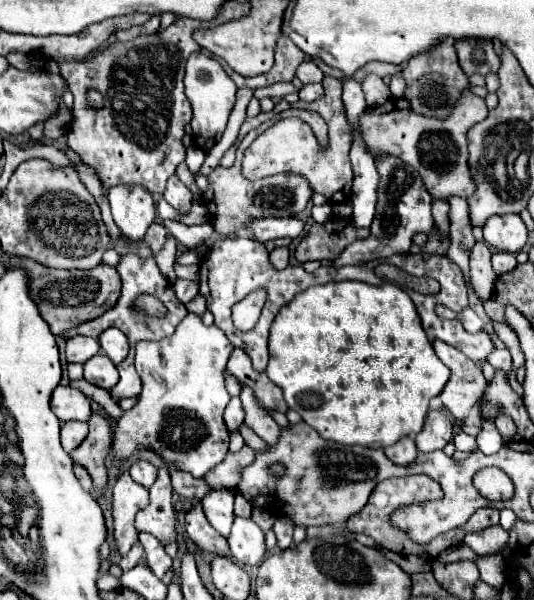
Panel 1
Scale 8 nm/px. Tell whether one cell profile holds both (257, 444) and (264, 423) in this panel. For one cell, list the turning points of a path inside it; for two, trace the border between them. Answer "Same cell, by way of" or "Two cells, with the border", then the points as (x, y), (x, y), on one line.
Two cells, with the border (245, 422), (247, 425), (251, 426), (252, 430), (254, 430), (254, 432), (256, 432), (256, 434), (258, 434), (260, 438), (264, 439), (269, 445)

